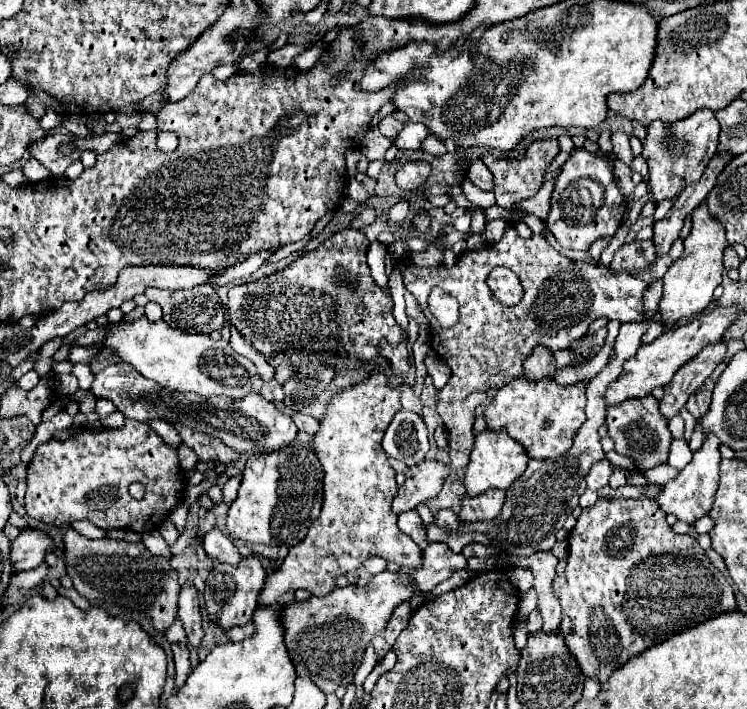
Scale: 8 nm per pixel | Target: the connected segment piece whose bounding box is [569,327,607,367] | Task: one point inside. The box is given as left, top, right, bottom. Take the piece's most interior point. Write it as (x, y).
(587, 347)

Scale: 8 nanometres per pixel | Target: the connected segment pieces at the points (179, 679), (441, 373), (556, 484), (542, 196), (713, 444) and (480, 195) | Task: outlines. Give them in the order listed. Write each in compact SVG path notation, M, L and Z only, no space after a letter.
M173 643L171 647L173 647L173 655L175 655L175 669L177 669L175 685L179 689L179 687L183 687L183 683L189 677L189 647L187 647L187 643Z
M427 353L425 355L425 367L427 367L427 375L433 379L433 385L437 387L437 389L441 389L447 381L449 381L449 377L451 377L451 369L449 369L449 365L447 365L447 361L445 359L441 359L437 353Z
M651 321L621 325L619 335L615 339L615 357L587 385L587 409L585 409L587 421L585 425L581 425L581 429L577 429L573 437L573 447L567 453L563 453L559 459L543 459L543 461L529 459L527 471L505 491L505 505L501 507L499 517L495 517L493 521L465 523L455 511L439 509L439 513L433 517L433 523L427 523L429 543L435 543L435 541L447 543L455 553L461 553L461 549L469 543L483 543L483 545L499 547L505 553L511 553L517 557L527 557L529 553L551 549L555 545L555 533L563 527L565 519L577 507L579 497L587 489L585 473L591 469L593 463L605 457L605 451L601 449L601 437L597 433L607 417L603 395L609 383L621 373L623 361L629 359L641 345L641 335L647 331L649 325Z
M557 175L549 177L543 187L539 189L539 193L531 199L525 199L519 203L519 207L525 211L525 213L533 213L537 215L541 221L545 221L545 217L549 215L549 201L551 201L551 193L553 193L553 187L555 187L555 181L557 181Z
M709 433L703 447L693 455L693 461L679 473L679 477L663 485L661 495L655 499L661 505L661 509L665 509L665 513L673 513L679 521L689 523L691 537L699 537L699 533L695 531L695 521L707 515L709 509L713 507L713 497L717 491L717 481L719 481L719 461L721 461L719 445L721 441L717 441L713 433Z
M465 175L465 179L463 179L463 183L461 183L461 189L463 189L463 195L465 195L465 199L469 199L471 201L471 205L475 205L475 207L489 207L491 203L493 203L493 199L491 199L491 191L483 191L483 189L477 189L475 185L473 185L473 181Z

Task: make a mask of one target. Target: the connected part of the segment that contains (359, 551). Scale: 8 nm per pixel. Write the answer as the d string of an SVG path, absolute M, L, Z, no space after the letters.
M377 369L365 381L331 395L321 427L311 441L325 471L323 509L307 537L289 549L283 567L267 577L259 599L261 605L291 605L297 589L305 589L317 597L327 595L335 587L335 577L359 569L365 559L375 555L399 567L417 569L421 565L421 549L411 537L399 531L397 515L391 511L397 483L395 471L381 447L383 433L399 409L401 391L391 389L385 373Z

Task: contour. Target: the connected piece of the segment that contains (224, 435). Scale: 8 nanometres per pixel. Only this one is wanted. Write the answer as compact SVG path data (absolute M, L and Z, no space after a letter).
M117 363L95 375L90 390L98 398L109 399L129 419L149 421L161 419L167 423L181 423L209 437L217 437L231 449L243 455L251 453L271 453L283 445L291 445L297 437L297 427L289 415L279 411L271 401L263 399L259 393L249 393L241 399L235 397L197 397L197 393L177 393L157 383L141 377L131 365Z

